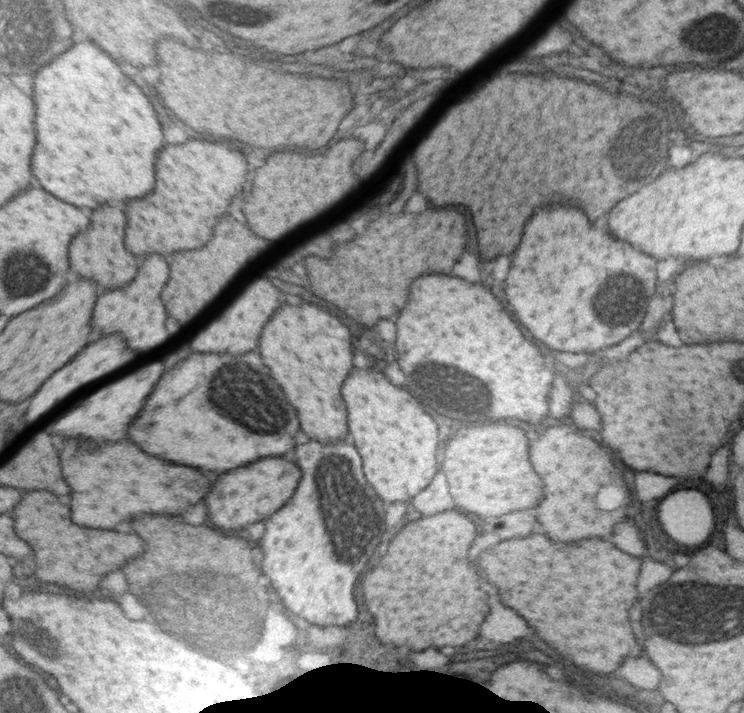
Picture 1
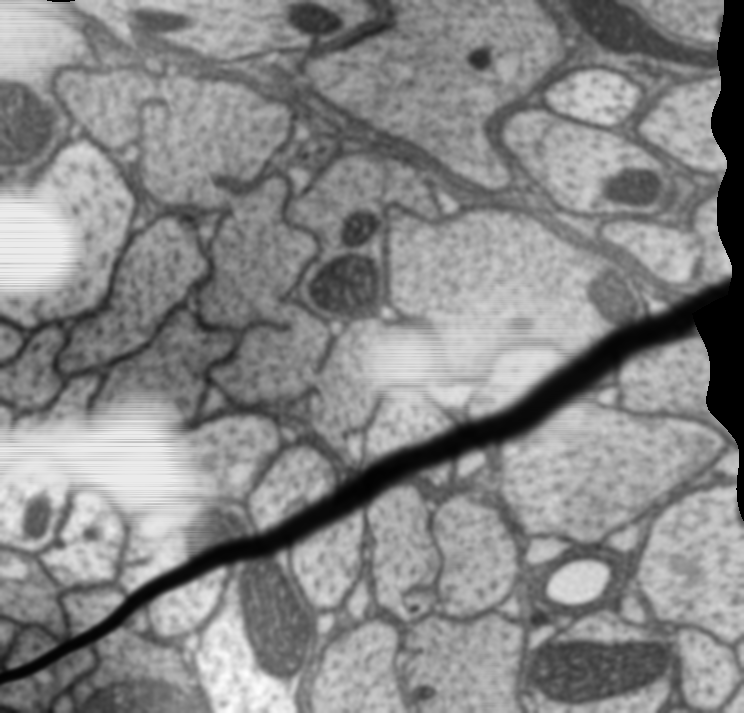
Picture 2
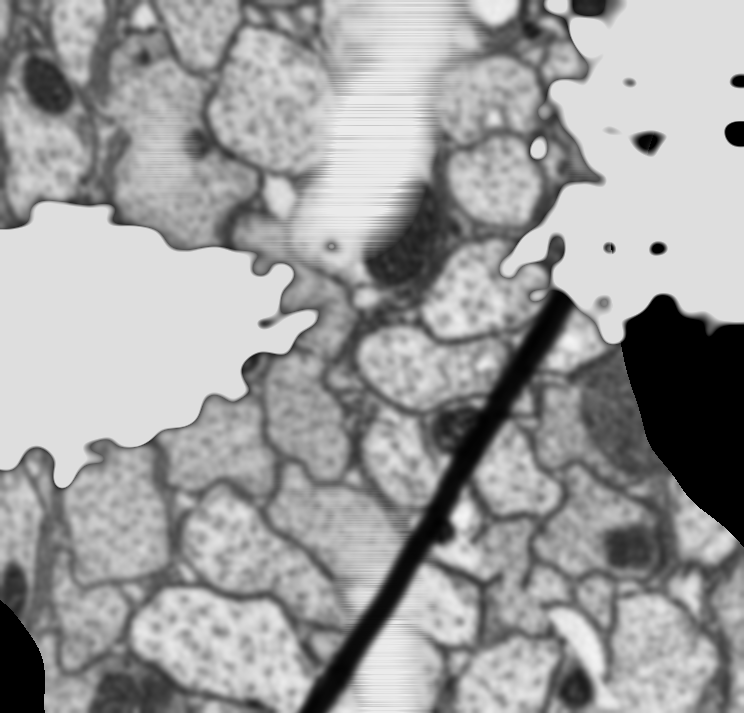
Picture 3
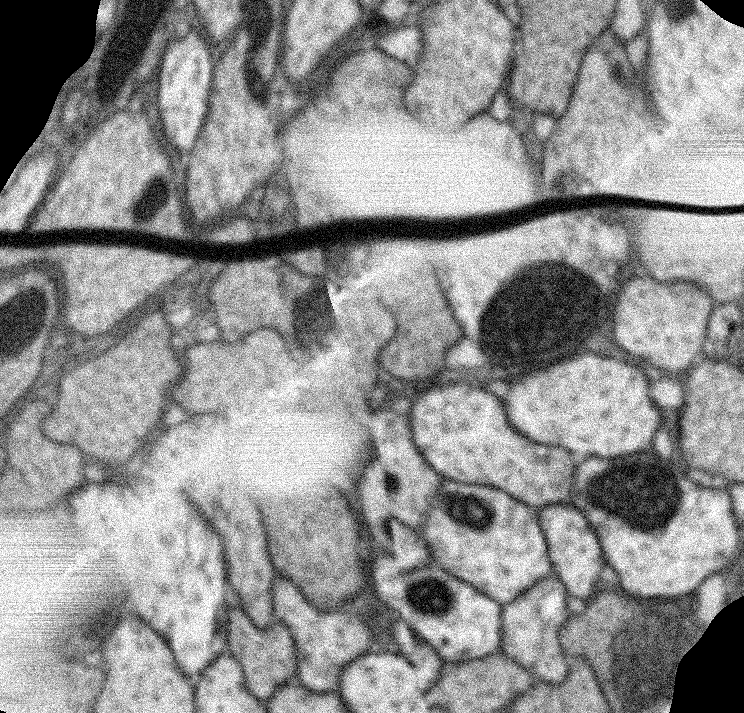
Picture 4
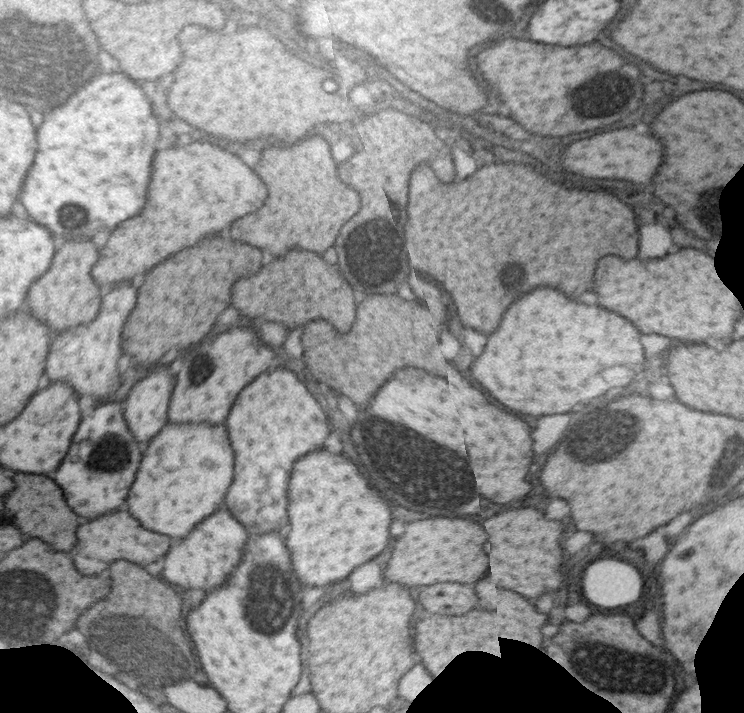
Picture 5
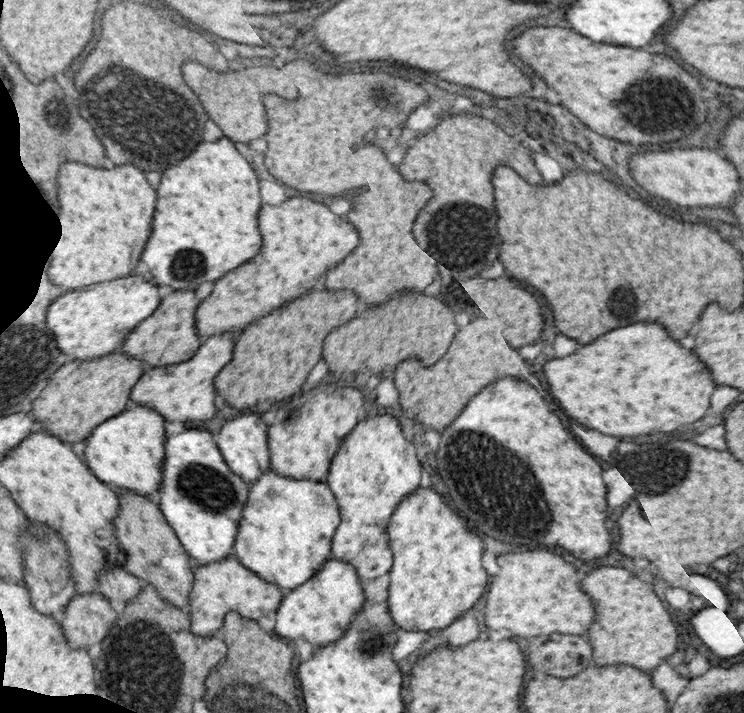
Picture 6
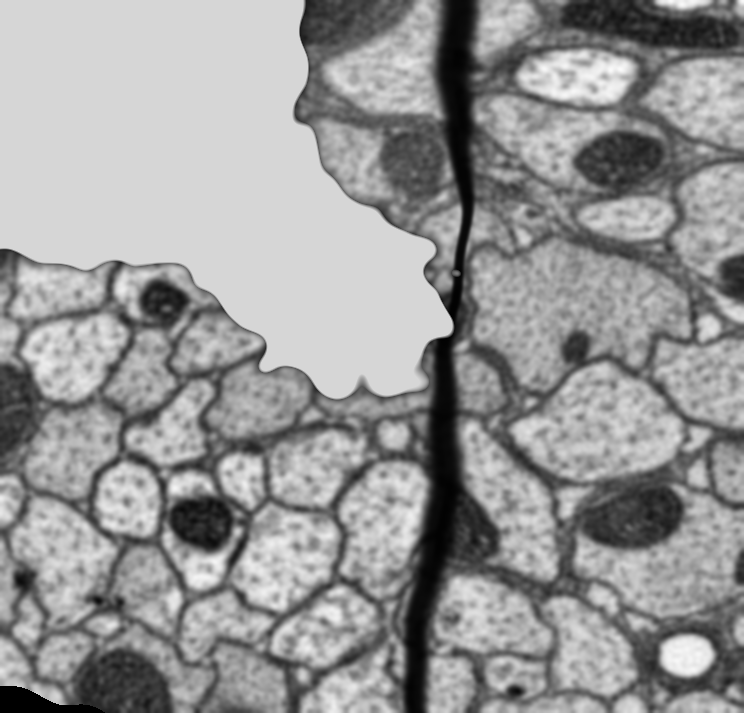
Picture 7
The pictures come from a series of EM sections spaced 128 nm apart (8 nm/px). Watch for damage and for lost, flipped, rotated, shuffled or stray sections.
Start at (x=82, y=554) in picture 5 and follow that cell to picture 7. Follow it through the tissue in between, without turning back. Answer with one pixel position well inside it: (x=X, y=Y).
(x=223, y=616)

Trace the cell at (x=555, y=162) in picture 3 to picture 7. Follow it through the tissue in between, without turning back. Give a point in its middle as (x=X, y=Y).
(x=514, y=676)

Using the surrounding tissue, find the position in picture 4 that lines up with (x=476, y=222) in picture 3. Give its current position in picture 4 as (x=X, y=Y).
(x=610, y=343)

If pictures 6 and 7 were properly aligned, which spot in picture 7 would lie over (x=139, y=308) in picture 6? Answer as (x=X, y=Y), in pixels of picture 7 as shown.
(x=108, y=333)

